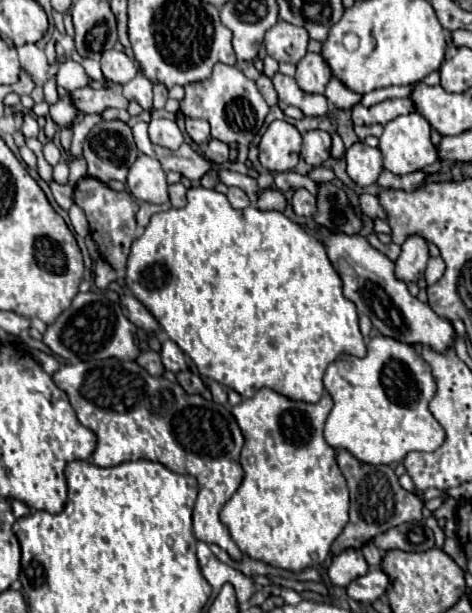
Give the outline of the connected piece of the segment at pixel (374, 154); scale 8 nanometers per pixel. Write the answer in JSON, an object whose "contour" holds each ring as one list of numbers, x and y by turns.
{"contour":[[363,142,353,144,345,152,347,162,347,174,357,186,371,186,377,182,381,170,383,170,383,158,379,148,371,148]]}

